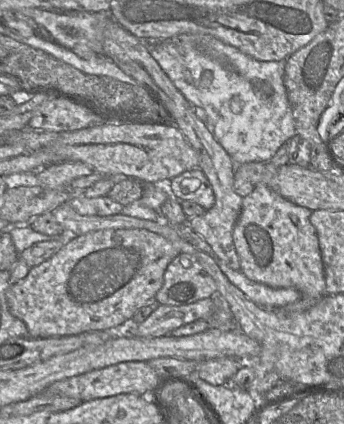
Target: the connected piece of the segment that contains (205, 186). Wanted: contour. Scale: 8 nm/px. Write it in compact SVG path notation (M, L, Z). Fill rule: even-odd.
M199 167L170 179L169 194L179 201L193 201L205 210L210 209L215 202L210 182Z

